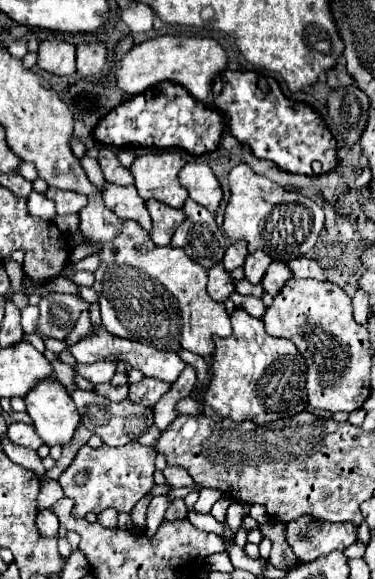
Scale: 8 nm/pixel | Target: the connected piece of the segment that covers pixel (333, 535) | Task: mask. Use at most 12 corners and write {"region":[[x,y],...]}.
{"region":[[303,516],[287,524],[287,542],[301,562],[345,550],[353,524]]}

